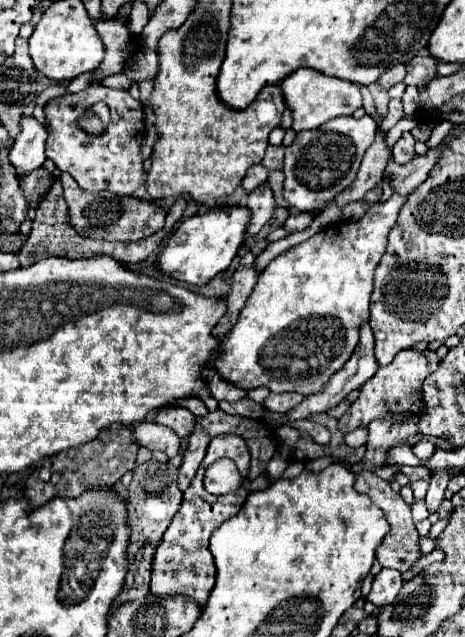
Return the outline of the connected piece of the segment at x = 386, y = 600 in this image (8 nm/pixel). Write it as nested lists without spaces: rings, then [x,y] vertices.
[[[382,568],[380,574],[372,582],[372,590],[368,594],[368,602],[382,608],[386,604],[392,604],[402,588],[402,574],[394,572],[390,568]]]

